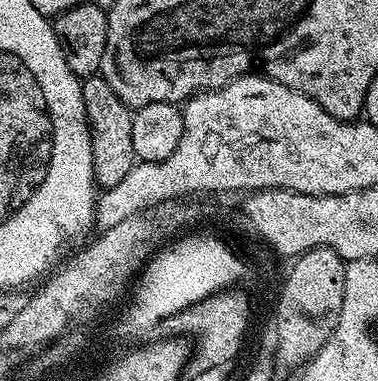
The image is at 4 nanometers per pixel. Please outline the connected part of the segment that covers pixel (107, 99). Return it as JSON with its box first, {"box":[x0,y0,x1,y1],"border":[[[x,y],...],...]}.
{"box":[82,76,137,188],"border":[[[102,76],[82,79],[82,83],[87,124],[91,128],[95,181],[103,188],[119,185],[137,162],[133,152],[132,107],[126,106],[120,100],[117,92],[113,92],[113,88],[109,88],[109,84]]]}

